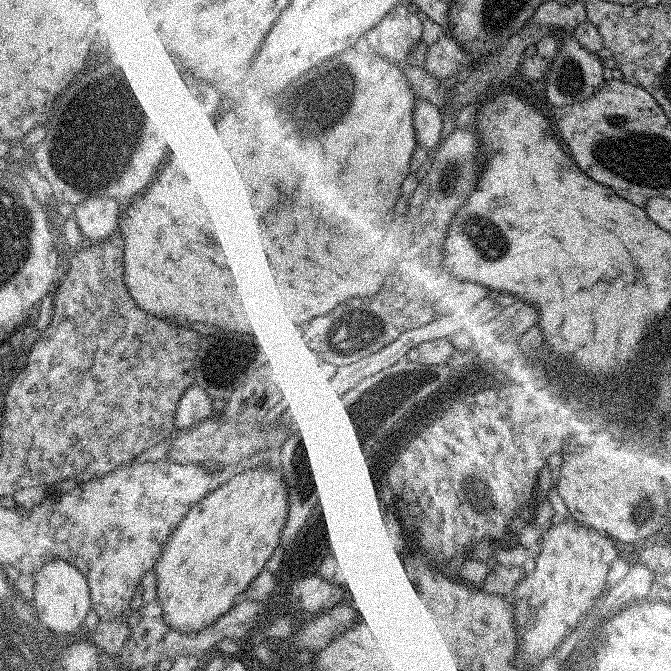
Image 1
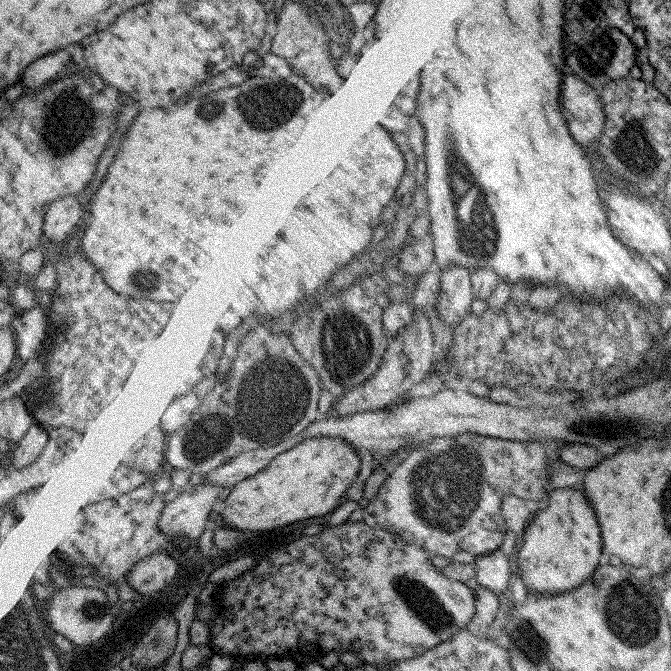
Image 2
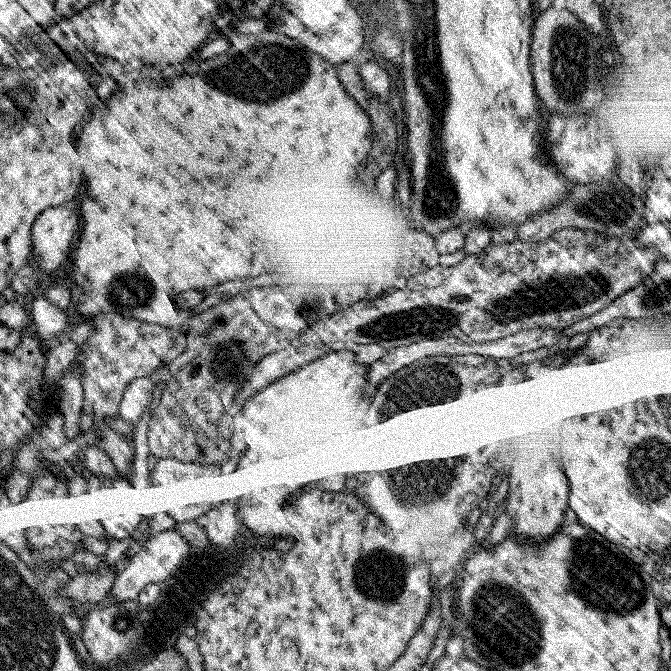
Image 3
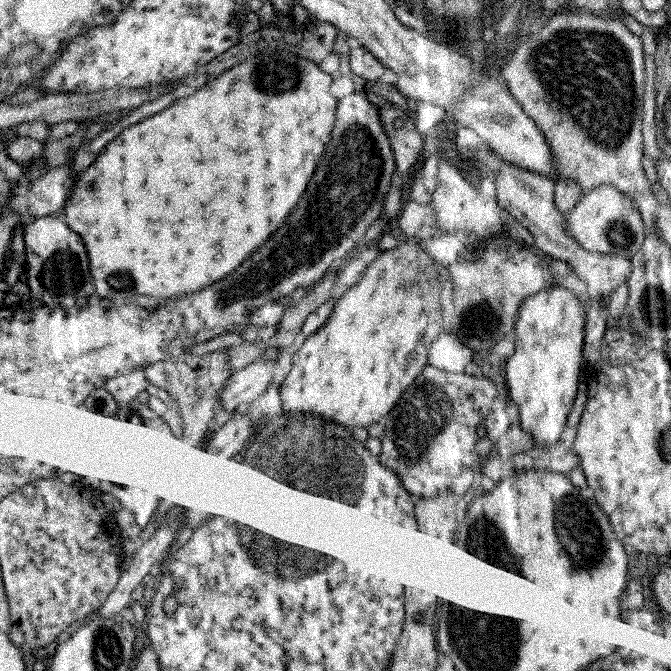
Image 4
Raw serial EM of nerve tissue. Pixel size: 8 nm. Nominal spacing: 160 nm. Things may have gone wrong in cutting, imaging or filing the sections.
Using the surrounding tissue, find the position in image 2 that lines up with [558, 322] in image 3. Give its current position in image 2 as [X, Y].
[593, 377]

